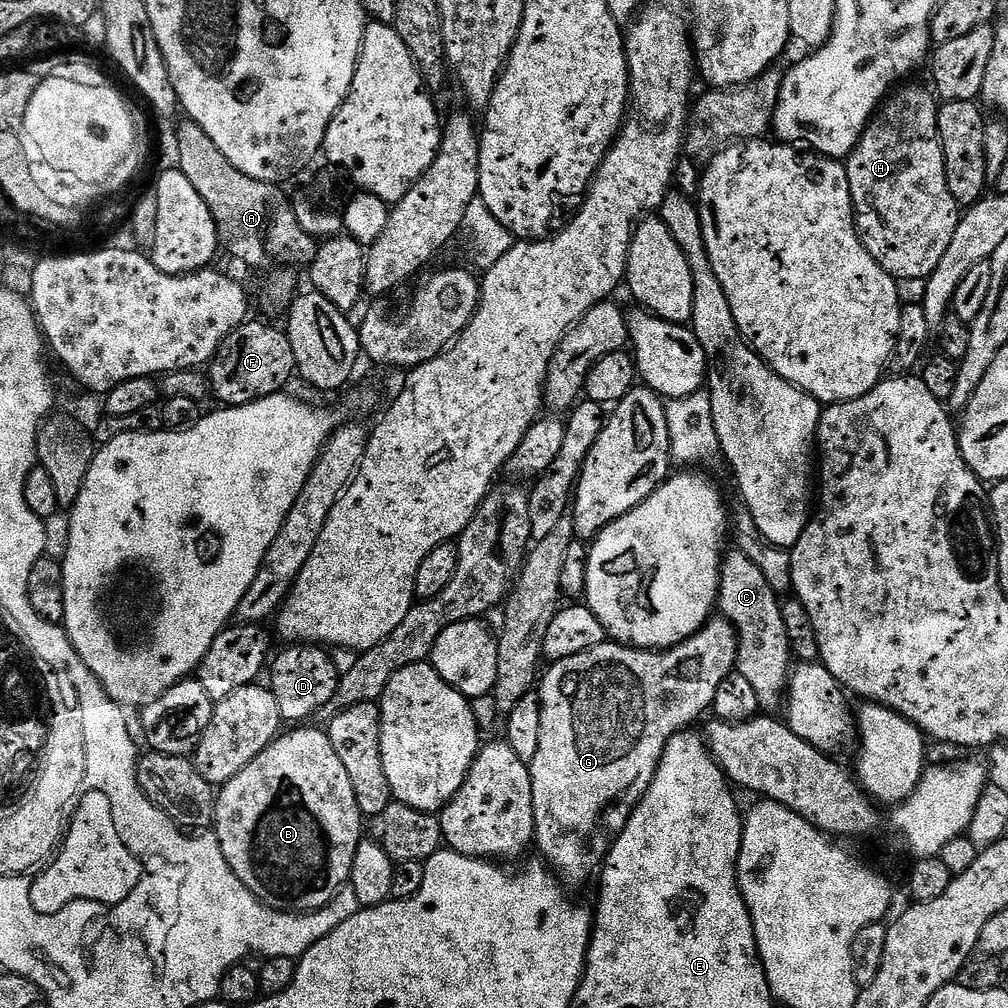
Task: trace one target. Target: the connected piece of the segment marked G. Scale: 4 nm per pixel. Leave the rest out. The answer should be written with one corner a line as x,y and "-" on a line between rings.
705,626
681,644
663,650
605,642
587,648
582,654
555,661
545,676
543,673
538,684
542,731
538,754
534,754
530,765
536,827
534,844
552,859
551,867
557,873
565,872
572,880
583,878
588,868
583,856
584,839
595,830
596,819
639,780
644,786
652,781
670,738
691,729
692,723
711,709
722,678
735,669
736,649
735,643
716,644
715,630

